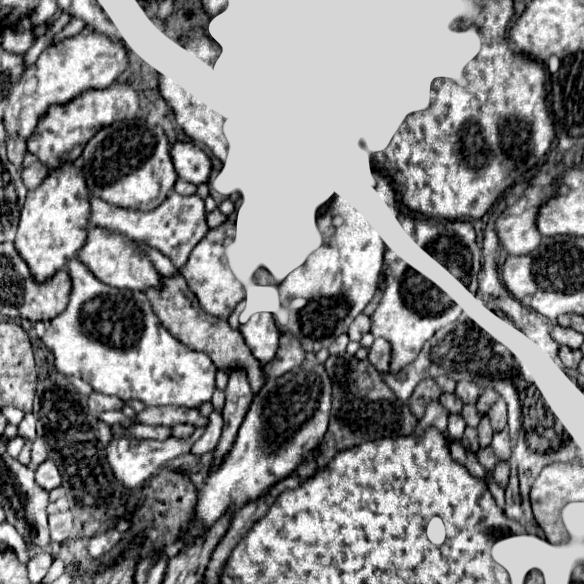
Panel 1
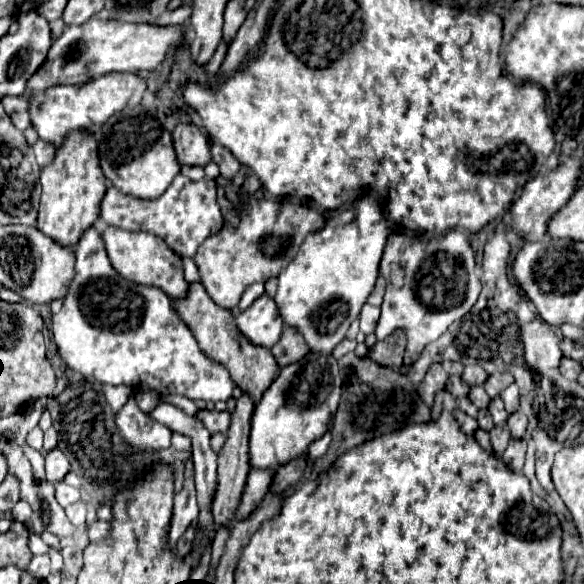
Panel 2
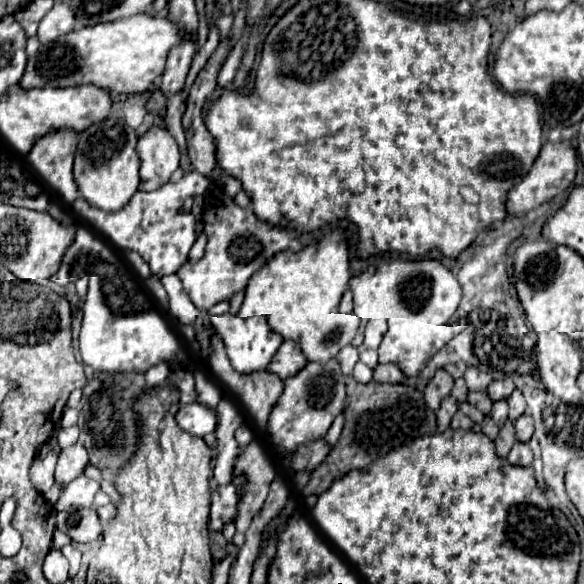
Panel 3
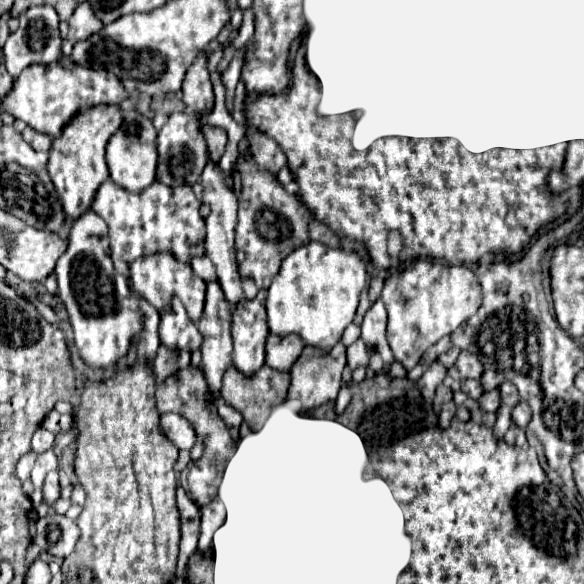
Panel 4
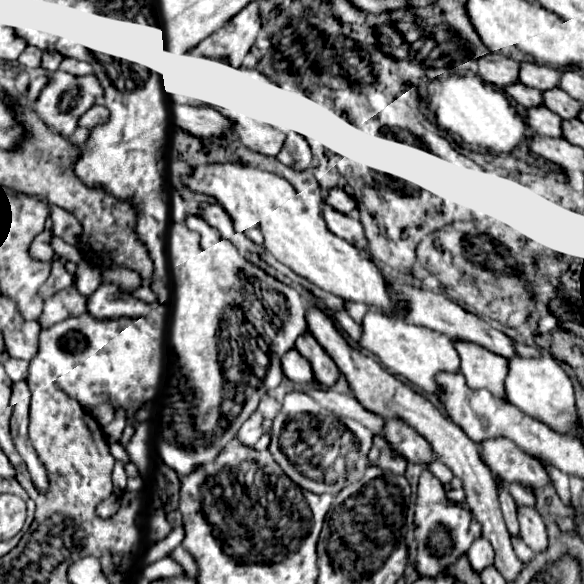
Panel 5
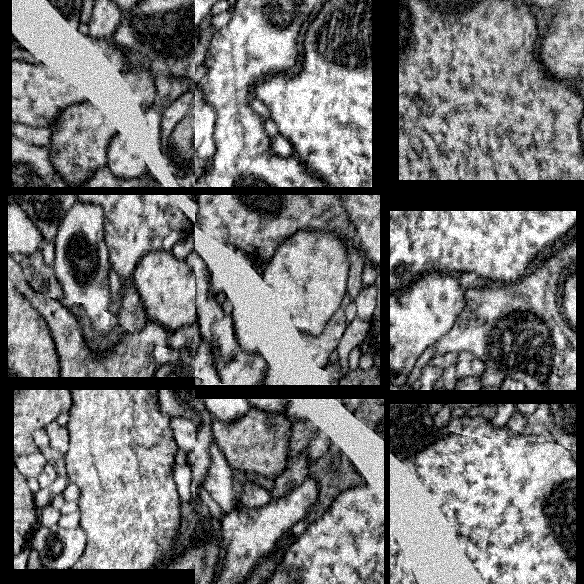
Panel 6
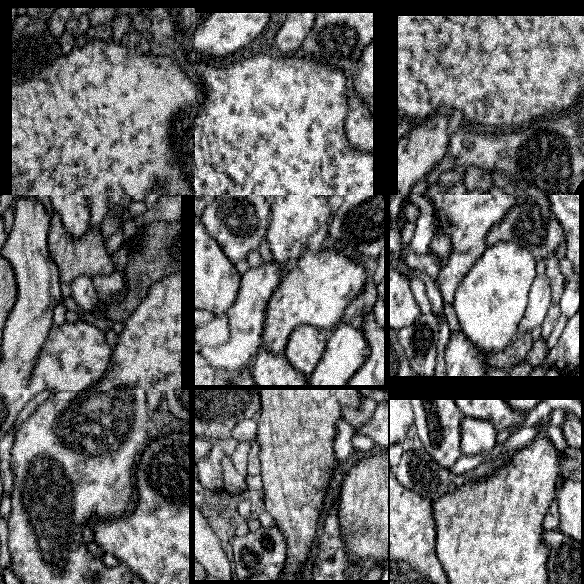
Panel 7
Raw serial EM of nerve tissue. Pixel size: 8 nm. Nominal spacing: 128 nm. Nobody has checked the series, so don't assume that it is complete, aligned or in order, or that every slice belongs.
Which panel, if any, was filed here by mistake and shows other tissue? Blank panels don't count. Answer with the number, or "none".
5

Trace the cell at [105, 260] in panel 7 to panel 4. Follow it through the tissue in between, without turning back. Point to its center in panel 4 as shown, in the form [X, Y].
[259, 398]

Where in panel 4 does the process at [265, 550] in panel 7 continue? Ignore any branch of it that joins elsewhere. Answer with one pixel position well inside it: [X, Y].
[56, 535]

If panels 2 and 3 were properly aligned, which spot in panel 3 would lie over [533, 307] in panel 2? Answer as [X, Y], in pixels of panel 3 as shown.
[512, 312]

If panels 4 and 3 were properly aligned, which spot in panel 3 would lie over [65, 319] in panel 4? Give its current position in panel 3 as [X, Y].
[90, 310]

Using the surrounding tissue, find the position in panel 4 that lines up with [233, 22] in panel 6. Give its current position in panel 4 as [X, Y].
[241, 47]

